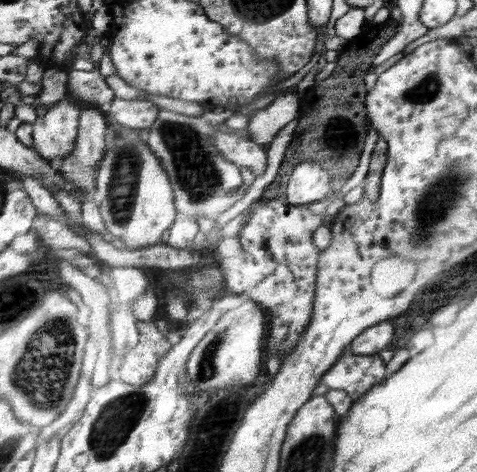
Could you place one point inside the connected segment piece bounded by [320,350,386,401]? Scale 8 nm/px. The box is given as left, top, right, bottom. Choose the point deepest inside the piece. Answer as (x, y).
(355, 374)

